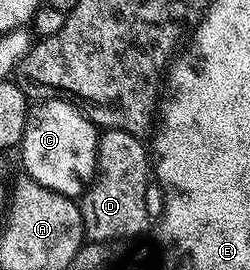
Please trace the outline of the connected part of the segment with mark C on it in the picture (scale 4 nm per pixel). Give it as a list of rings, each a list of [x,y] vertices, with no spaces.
[[[42,99],[37,104],[28,115],[20,146],[25,176],[65,197],[81,198],[98,170],[99,126],[67,101]]]

